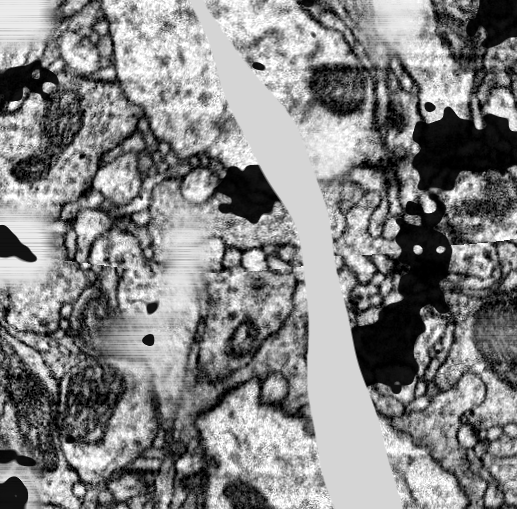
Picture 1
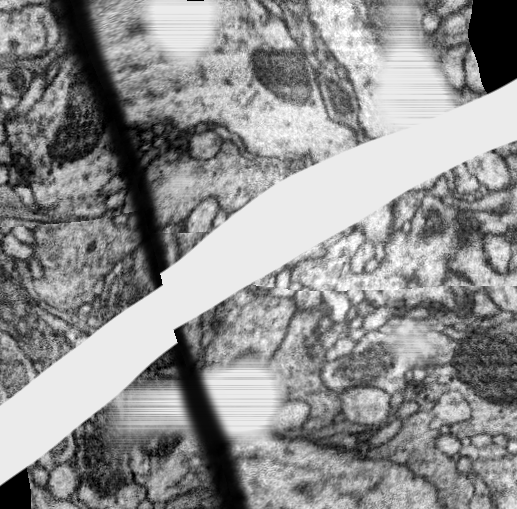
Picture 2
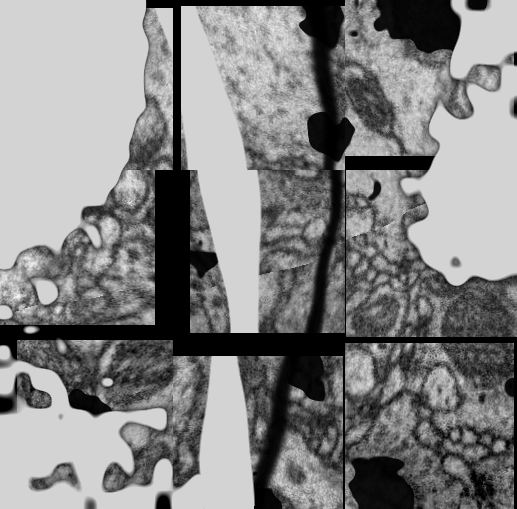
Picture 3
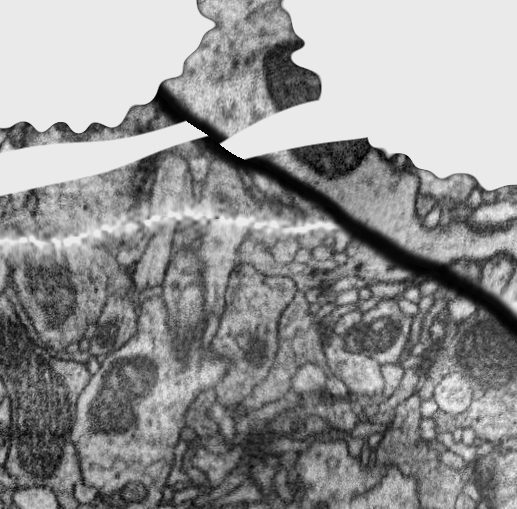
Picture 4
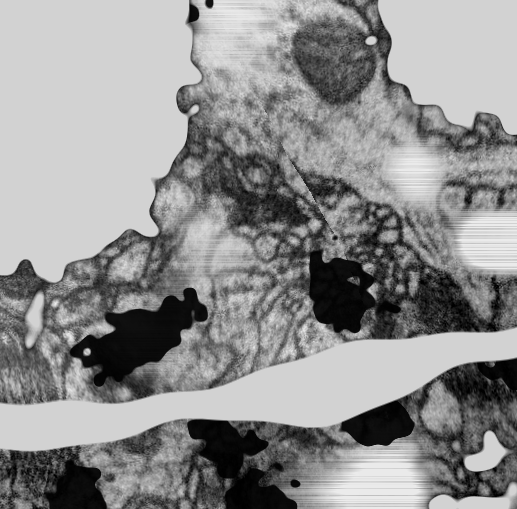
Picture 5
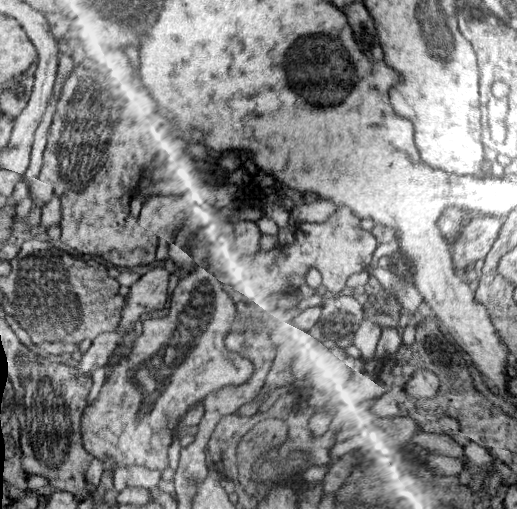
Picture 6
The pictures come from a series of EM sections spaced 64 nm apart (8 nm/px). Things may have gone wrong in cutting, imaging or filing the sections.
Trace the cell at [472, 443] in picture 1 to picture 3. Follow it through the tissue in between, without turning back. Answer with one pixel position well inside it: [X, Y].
[424, 431]

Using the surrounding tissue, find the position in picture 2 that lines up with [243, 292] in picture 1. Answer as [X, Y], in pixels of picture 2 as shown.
[249, 315]

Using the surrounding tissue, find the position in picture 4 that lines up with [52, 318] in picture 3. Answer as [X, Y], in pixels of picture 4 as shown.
[85, 348]

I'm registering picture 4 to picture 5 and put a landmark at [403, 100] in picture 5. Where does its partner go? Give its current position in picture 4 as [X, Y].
[403, 174]

